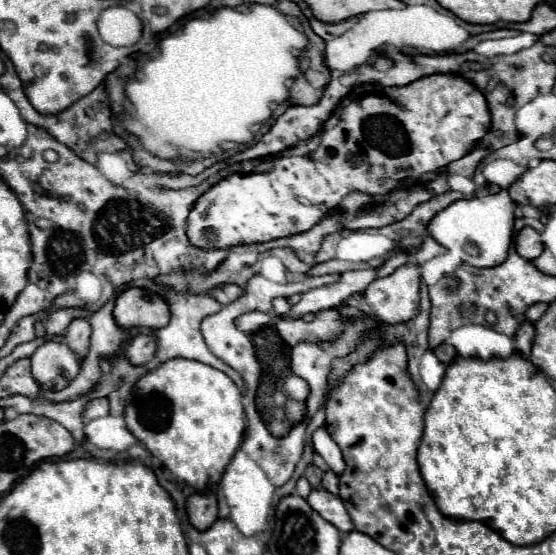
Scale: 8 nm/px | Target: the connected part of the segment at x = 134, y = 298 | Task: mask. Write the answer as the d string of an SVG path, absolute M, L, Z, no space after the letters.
M130 288L116 298L114 318L122 328L148 326L162 328L168 324L168 308L162 298L150 296L138 288Z

